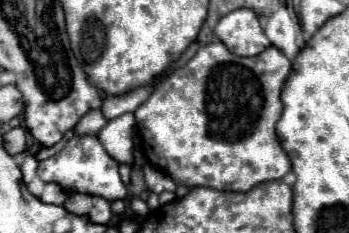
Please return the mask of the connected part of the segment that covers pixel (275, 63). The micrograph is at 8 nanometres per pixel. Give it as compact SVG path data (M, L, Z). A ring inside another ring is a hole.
M220 41L202 45L184 67L176 69L158 83L154 93L136 109L134 115L140 149L154 167L166 171L178 185L200 185L220 191L250 191L258 183L282 179L292 165L276 137L276 121L282 115L280 93L290 69L292 63L276 47L268 47L256 57L238 57Z

